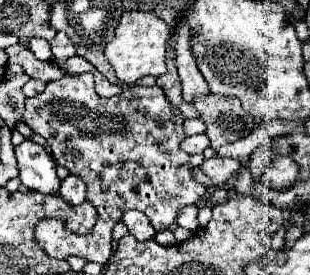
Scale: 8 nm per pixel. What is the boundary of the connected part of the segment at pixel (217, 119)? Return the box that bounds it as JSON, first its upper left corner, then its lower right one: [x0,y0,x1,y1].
[193,95,257,151]

